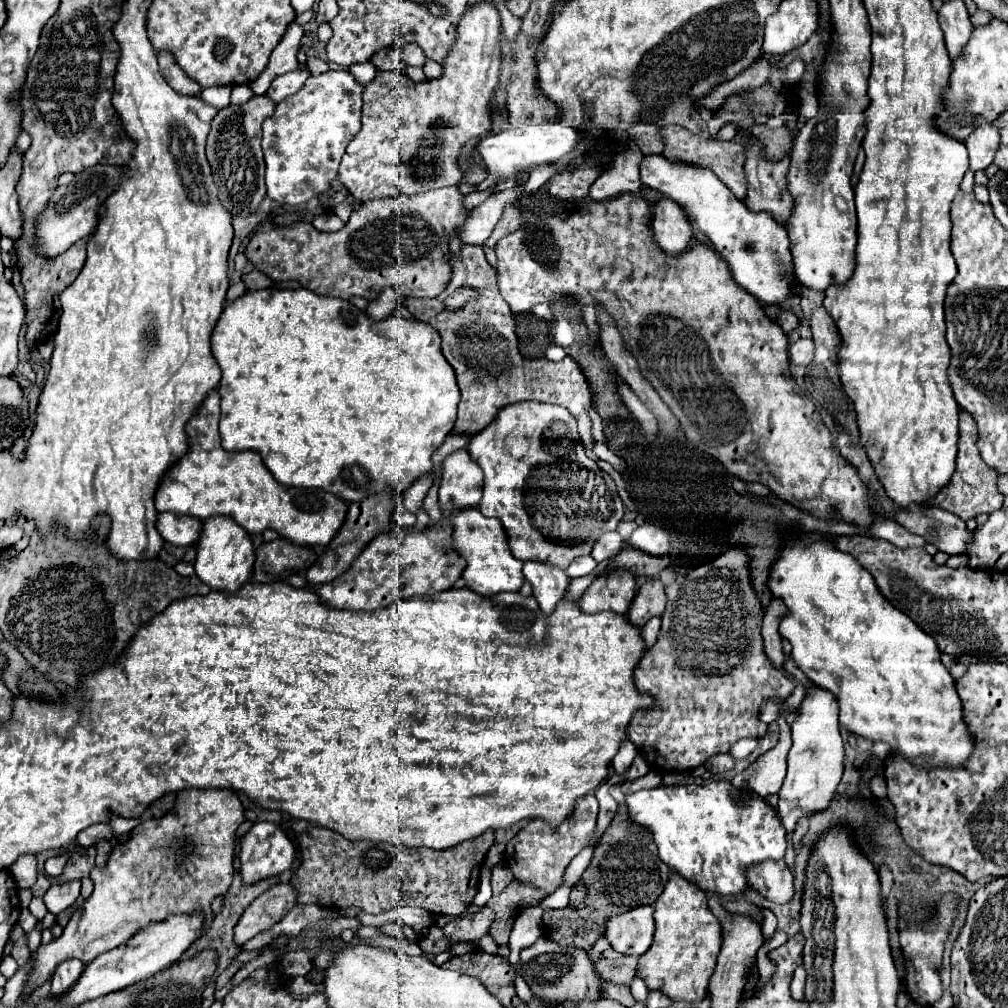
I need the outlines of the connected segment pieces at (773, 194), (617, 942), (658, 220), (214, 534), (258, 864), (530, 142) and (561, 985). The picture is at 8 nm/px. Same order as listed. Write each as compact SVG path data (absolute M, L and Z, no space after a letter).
M739 132L733 142L741 144L745 148L745 178L747 178L747 198L745 204L747 208L755 210L755 212L771 212L775 216L775 220L779 220L781 224L787 222L791 208L793 208L793 198L787 192L787 168L789 168L789 158L783 156L779 160L769 160L765 156L765 144L761 140L757 140L755 136L749 136L745 132Z
M651 906L633 908L605 924L605 936L609 938L613 950L621 954L643 956L643 952L647 952L653 942L653 934L655 922Z
M661 198L653 204L653 238L667 254L679 254L687 248L689 240L693 238L691 224L685 212L673 200Z
M213 516L203 522L203 532L197 542L197 560L195 560L195 574L213 590L235 594L245 582L251 580L251 568L255 562L255 548L249 534L239 528L227 516Z
M257 822L243 836L239 858L243 882L251 884L291 868L295 848L281 826L275 822Z
M559 122L551 124L539 124L539 126L525 126L519 130L507 130L499 134L491 134L485 140L479 142L479 152L481 158L487 166L487 178L479 184L479 190L485 190L499 180L519 176L521 172L531 172L537 166L545 164L555 164L563 156L571 154L579 146L579 132L575 128L561 126Z
M539 938L533 946L521 950L521 972L531 992L543 1002L551 1004L577 1004L583 1000L599 1000L601 984L605 982L601 974L595 970L595 962L589 958L585 950L565 948L549 938Z

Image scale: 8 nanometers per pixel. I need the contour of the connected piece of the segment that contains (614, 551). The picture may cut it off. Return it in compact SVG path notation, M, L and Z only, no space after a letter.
M613 540L613 542L607 542L607 544L597 542L597 544L593 546L593 550L591 550L591 556L593 556L597 562L603 562L603 560L609 560L609 558L617 556L619 550L621 550L621 542L619 542L619 540Z

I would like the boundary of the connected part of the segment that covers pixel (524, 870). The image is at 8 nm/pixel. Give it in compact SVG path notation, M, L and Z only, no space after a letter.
M593 794L583 796L575 804L573 816L569 816L561 826L553 828L545 824L543 820L531 820L525 828L521 828L509 842L505 850L503 862L511 868L513 876L537 890L541 890L545 896L555 894L559 886L563 886L563 874L567 864L587 846L591 846L595 838L595 828L597 828L597 812L599 812L599 802Z

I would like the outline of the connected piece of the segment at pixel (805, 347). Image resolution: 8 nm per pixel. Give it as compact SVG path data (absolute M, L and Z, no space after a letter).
M801 338L789 346L791 362L801 364L801 366L807 366L813 360L813 352L815 352L815 344L813 340L807 340L807 338Z

